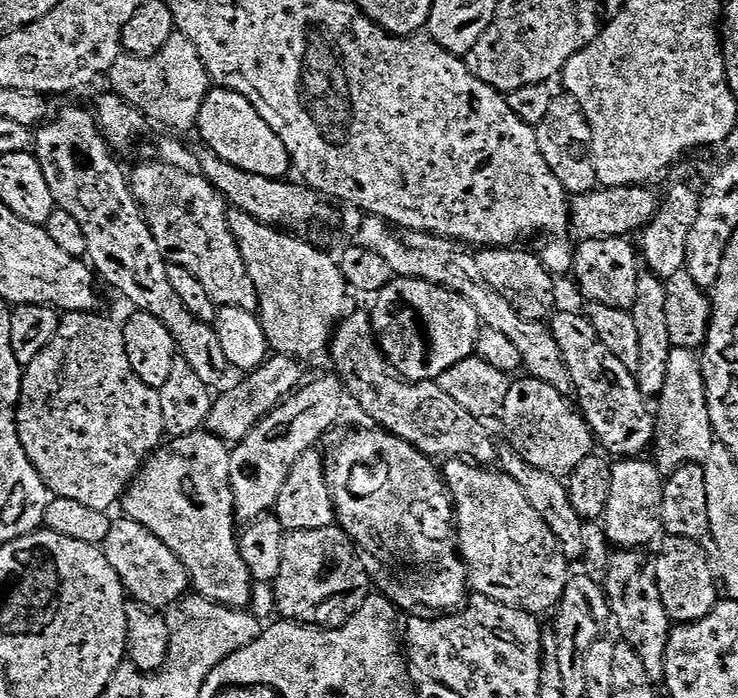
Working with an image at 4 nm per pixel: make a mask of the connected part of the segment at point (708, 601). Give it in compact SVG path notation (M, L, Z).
M668 536L660 553L654 556L658 594L662 594L662 606L666 606L669 620L676 624L692 624L706 618L718 603L718 576L713 561L704 553L705 545L684 537Z

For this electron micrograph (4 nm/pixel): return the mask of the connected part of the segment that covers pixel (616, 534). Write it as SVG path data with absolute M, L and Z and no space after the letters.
M620 458L612 464L610 498L602 517L608 540L620 550L640 550L662 532L663 488L665 481L655 463L646 458Z

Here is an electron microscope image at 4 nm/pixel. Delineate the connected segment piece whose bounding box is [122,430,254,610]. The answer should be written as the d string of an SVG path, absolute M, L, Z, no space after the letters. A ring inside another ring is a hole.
M208 430L169 439L144 461L143 468L137 472L122 497L123 504L123 515L127 519L150 530L180 559L188 571L193 589L197 588L206 599L228 610L244 610L249 607L254 581L248 573L246 562L242 562L240 557L238 530L234 528L238 522L232 511L230 448L227 443Z

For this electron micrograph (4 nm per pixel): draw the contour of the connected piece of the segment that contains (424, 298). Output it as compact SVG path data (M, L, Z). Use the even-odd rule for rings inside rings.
M396 276L376 294L375 300L374 312L370 314L375 329L386 325L387 317L397 312L410 310L420 316L419 323L424 327L428 345L433 351L430 359L432 372L434 372L434 364L438 364L438 370L444 373L475 353L482 325L479 316L460 295L428 281Z

